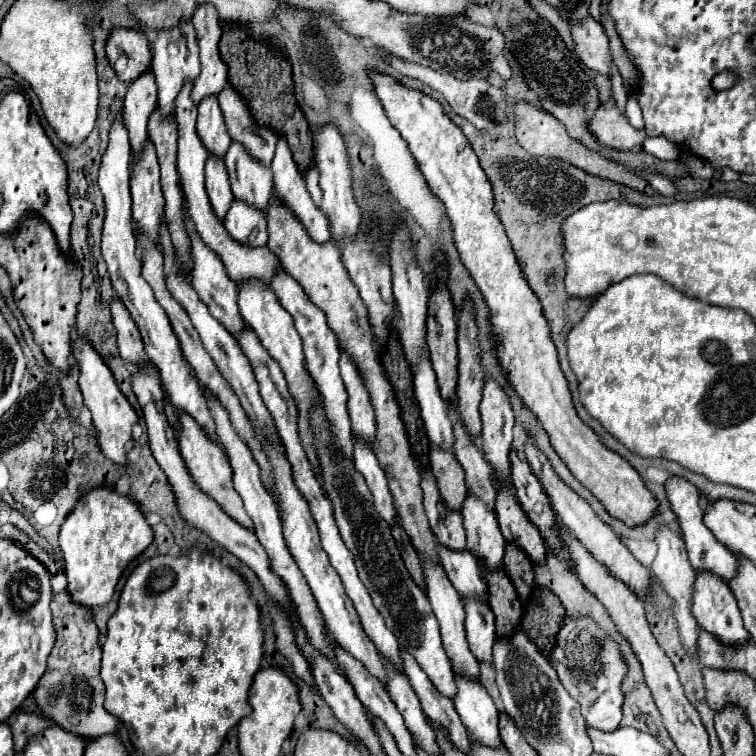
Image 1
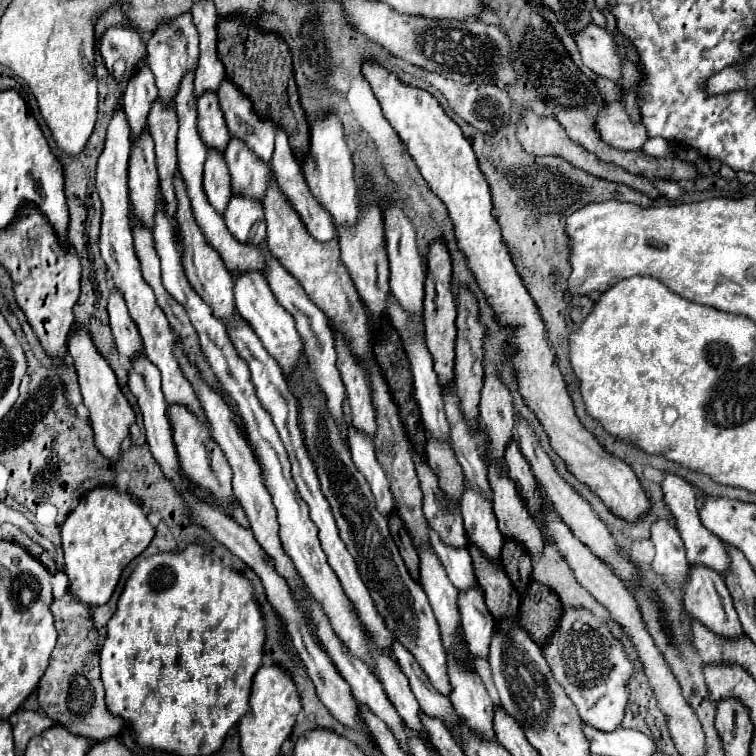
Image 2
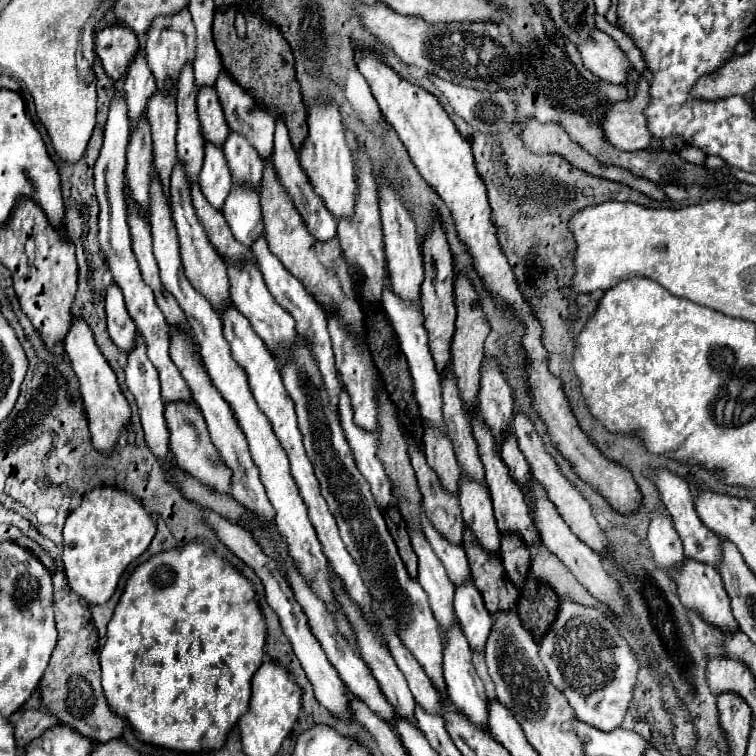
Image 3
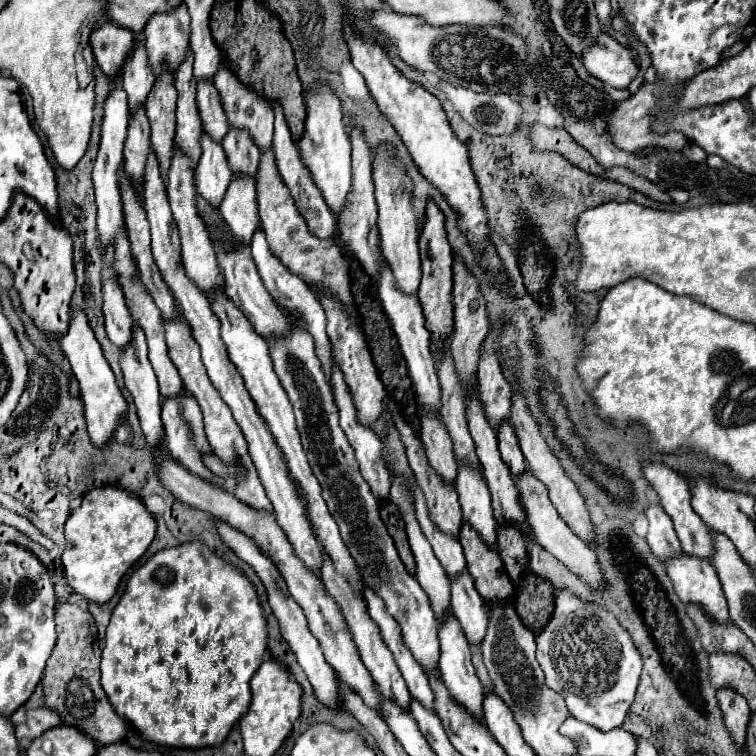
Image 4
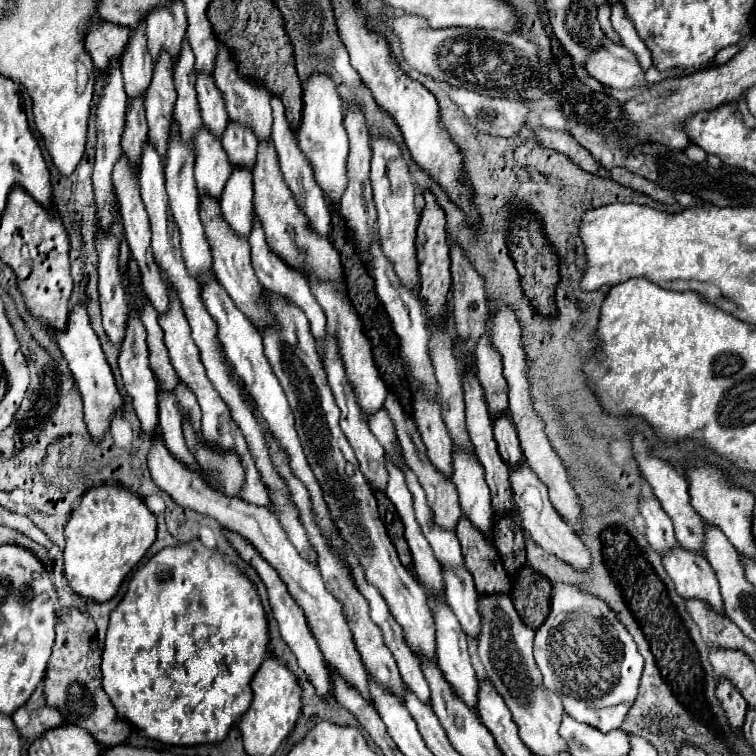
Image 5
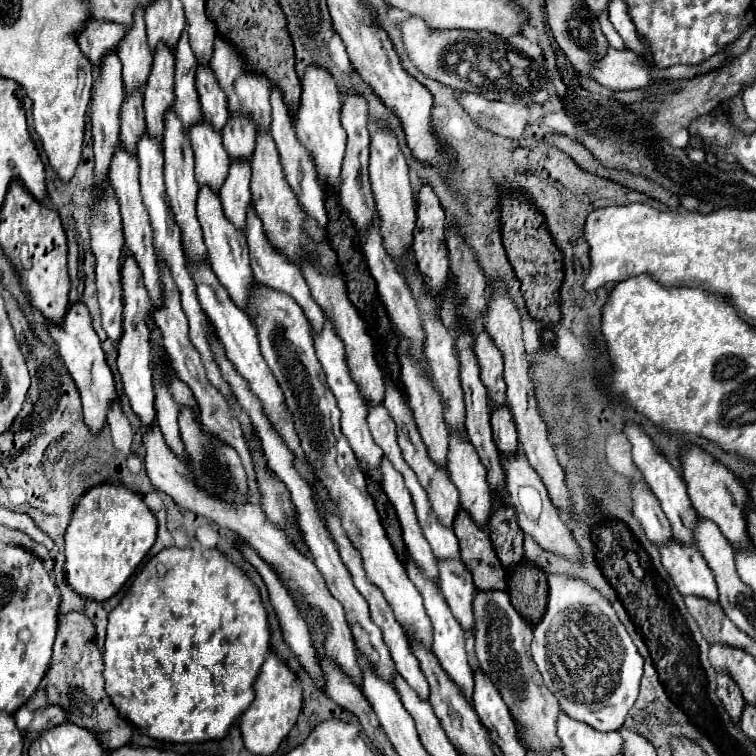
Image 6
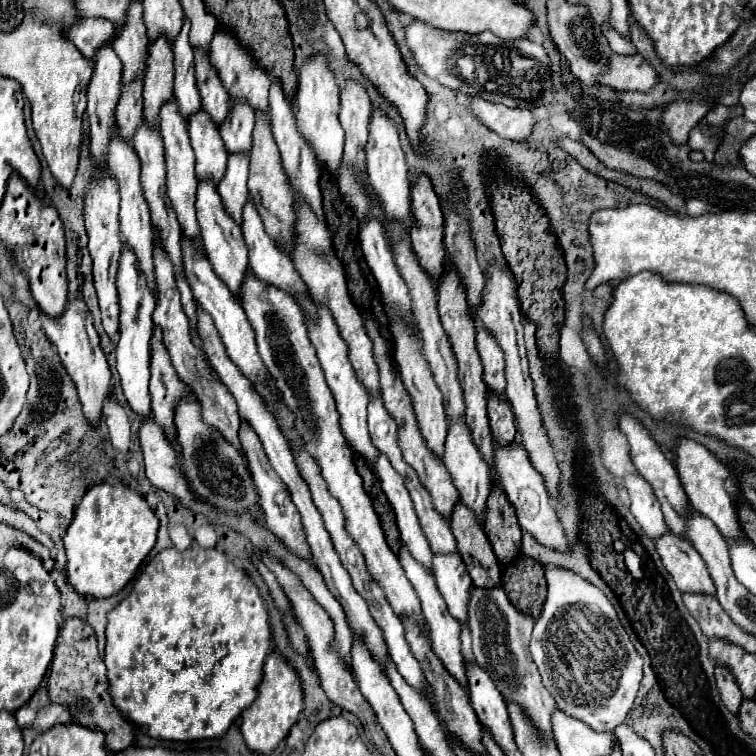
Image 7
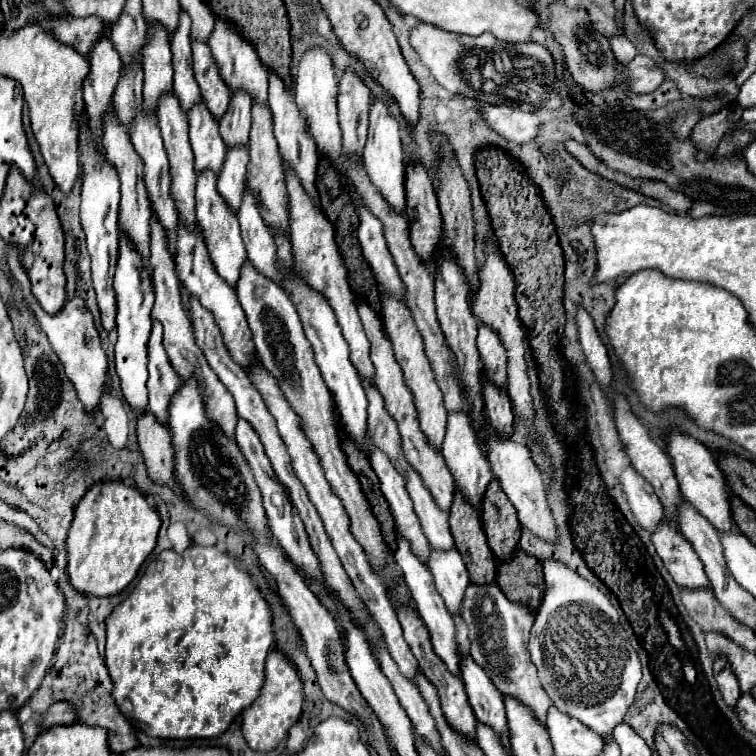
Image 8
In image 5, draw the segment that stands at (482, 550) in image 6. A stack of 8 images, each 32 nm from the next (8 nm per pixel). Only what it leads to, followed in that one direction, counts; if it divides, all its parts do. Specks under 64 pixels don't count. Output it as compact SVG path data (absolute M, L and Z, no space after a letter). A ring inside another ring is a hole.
M462 516L460 524L456 524L456 536L462 544L464 564L474 576L476 590L480 594L510 592L510 576L506 570L502 572L502 560L488 536L484 536L466 516Z

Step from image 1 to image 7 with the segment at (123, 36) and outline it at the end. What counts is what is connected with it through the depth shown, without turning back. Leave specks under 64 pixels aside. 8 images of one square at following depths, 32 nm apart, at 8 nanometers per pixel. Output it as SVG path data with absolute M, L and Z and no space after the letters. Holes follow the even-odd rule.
M80 18L80 24L72 24L72 28L68 28L68 32L64 34L64 38L72 40L72 44L76 44L76 48L80 50L80 54L84 58L92 60L94 52L102 44L112 42L114 30L116 30L116 24L112 24L108 20Z

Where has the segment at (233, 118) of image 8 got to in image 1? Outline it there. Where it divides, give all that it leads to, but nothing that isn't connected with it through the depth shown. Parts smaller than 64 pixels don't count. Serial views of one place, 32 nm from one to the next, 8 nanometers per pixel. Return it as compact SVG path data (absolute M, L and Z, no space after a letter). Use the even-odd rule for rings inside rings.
M232 142L226 156L224 156L228 174L230 174L230 186L232 194L238 200L250 202L252 206L266 210L270 194L272 194L272 170L270 166L256 164L240 144Z

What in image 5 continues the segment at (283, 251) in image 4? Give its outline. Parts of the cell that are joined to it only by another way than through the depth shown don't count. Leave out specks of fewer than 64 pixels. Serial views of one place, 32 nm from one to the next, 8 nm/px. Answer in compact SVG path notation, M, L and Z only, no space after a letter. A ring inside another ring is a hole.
M260 140L258 142L258 154L256 154L256 168L252 170L254 180L254 204L256 204L256 216L262 222L262 228L266 232L266 240L270 248L282 256L290 266L298 270L312 272L314 276L322 280L340 282L342 278L342 266L340 256L330 240L322 240L320 236L312 234L312 230L306 228L308 218L304 212L300 212L300 206L296 204L292 192L288 192L288 186L284 184L284 178L280 176L280 164L276 156L276 148L272 140Z

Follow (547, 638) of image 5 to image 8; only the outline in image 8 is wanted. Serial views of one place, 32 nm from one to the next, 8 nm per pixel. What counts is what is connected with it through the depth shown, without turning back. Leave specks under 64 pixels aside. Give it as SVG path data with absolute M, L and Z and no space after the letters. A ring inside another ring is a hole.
M544 558L542 568L546 590L530 632L530 656L534 666L538 668L542 688L548 692L548 698L560 712L580 720L598 734L610 734L612 728L622 722L628 706L634 700L636 686L642 678L640 658L632 648L626 630L618 622L616 608L612 606L608 596L604 596L604 592L600 592L588 580L580 578L566 564Z

